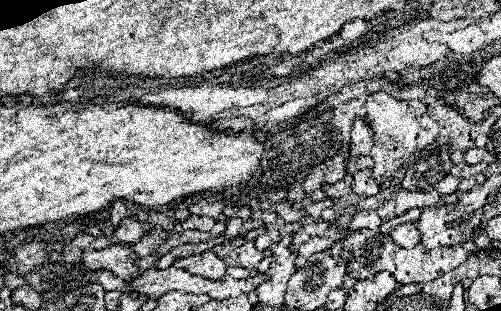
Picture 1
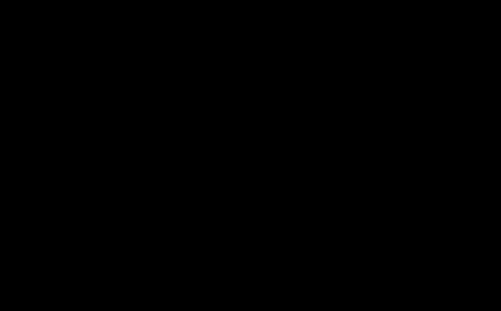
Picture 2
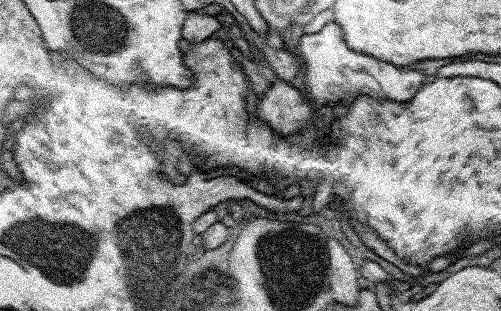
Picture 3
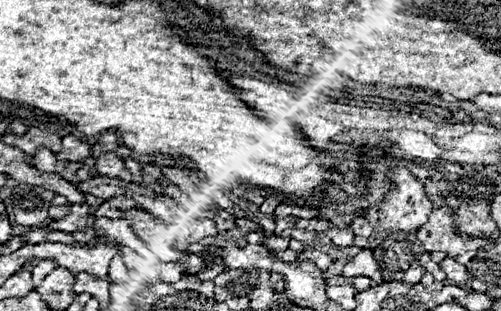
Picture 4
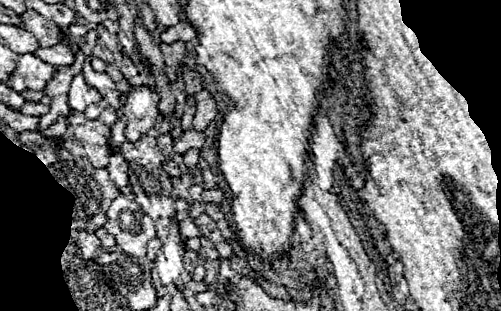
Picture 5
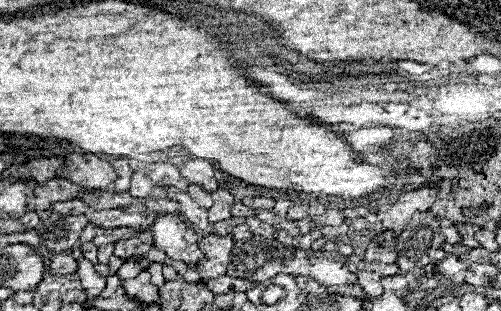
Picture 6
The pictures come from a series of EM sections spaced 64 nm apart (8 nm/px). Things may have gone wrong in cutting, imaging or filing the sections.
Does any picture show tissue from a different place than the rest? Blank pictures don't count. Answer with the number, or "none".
3

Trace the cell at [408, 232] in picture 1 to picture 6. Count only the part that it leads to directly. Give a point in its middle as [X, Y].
[371, 283]

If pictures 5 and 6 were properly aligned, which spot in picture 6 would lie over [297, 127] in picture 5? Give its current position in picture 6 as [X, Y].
[232, 100]

